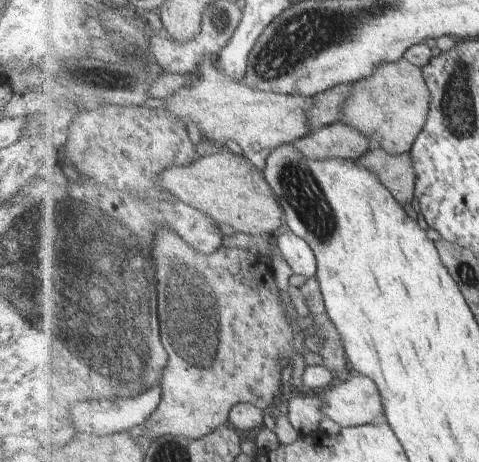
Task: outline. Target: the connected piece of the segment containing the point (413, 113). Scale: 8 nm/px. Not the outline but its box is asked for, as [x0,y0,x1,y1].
[343,58,432,153]

